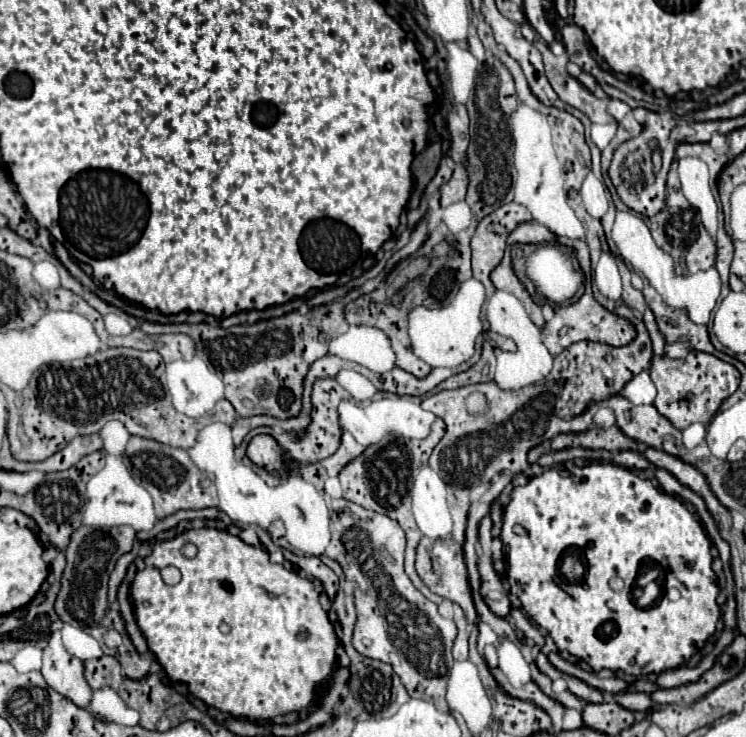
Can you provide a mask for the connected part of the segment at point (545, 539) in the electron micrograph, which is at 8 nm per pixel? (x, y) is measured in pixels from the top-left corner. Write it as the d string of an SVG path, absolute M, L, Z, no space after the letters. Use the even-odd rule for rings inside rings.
M599 462L585 468L545 470L541 476L535 476L525 486L513 490L513 498L503 514L501 540L511 594L519 598L521 608L553 638L559 650L587 662L595 672L609 668L635 678L663 674L685 664L715 634L721 606L717 604L719 586L711 568L713 558L707 534L685 504L655 488L651 480L639 478L629 468ZM569 556L577 556L583 562L583 578L569 578L565 566ZM645 562L661 566L667 562L669 566L675 566L677 602L663 598L649 608L639 608L633 602L631 590ZM611 576L619 576L625 582L623 590L611 590Z

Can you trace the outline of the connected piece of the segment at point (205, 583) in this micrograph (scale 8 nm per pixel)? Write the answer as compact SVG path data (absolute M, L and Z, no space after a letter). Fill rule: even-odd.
M201 528L201 530L187 530L183 534L179 534L177 538L173 540L167 540L167 542L159 542L155 544L153 552L145 558L145 570L137 572L133 584L131 584L131 598L135 600L135 618L137 618L137 624L141 628L141 632L145 634L147 638L147 644L149 644L149 650L155 654L155 658L159 660L159 664L165 668L167 676L173 680L173 682L185 682L189 686L189 692L203 700L205 704L221 710L221 712L229 712L231 716L235 718L249 718L249 720L271 720L275 716L283 716L283 714L289 714L289 712L299 712L307 706L311 706L315 700L317 700L317 692L315 688L325 688L327 682L331 680L333 676L333 670L335 670L335 662L337 662L337 656L335 656L335 650L339 648L339 638L335 634L335 628L333 624L329 622L329 616L327 612L321 608L319 604L319 592L315 590L313 582L309 582L307 578L301 578L297 576L297 572L293 570L285 570L281 564L271 564L269 562L269 554L261 548L255 548L255 546L249 546L245 542L241 542L237 536L231 536L227 532L221 532L221 530L215 530L215 528ZM185 544L195 544L199 554L195 558L185 558L181 554L181 548ZM165 566L177 566L181 570L181 582L175 584L175 586L167 586L161 578L161 570ZM221 624L227 624L229 626L229 632L223 632L221 630Z

